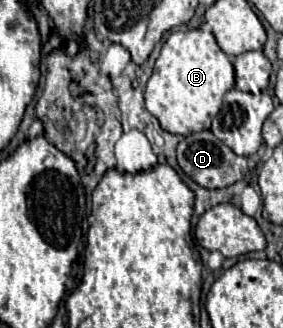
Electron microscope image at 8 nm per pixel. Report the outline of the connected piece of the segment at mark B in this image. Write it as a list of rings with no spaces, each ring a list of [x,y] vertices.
[[[185,30],[173,32],[155,62],[145,90],[145,108],[159,120],[161,128],[171,134],[193,134],[209,130],[211,120],[223,104],[223,96],[235,84],[231,58],[217,46],[211,32]]]

